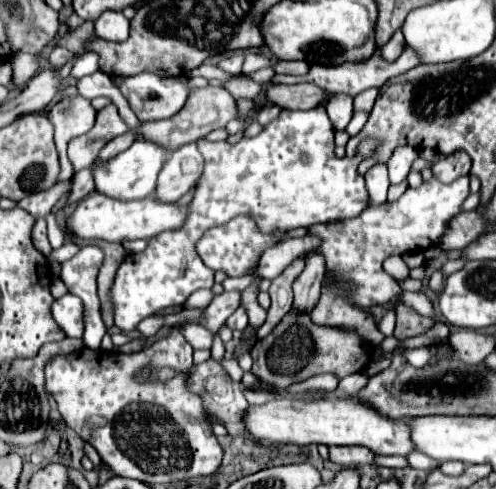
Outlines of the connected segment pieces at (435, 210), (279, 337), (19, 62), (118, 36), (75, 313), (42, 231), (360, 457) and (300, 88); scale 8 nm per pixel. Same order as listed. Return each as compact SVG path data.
M433 177L431 183L423 183L417 189L409 187L405 191L405 195L395 203L387 203L387 201L383 205L371 205L369 203L361 211L361 215L355 217L355 219L315 225L313 235L317 235L321 239L321 245L319 245L319 249L313 249L313 251L319 251L325 259L325 265L327 265L323 287L333 285L339 295L343 295L345 299L351 299L351 303L355 303L357 307L363 307L363 309L369 309L373 305L383 305L383 303L399 297L401 303L407 303L407 307L413 307L419 315L437 319L435 303L425 293L407 293L407 291L403 291L399 287L399 283L389 273L383 271L383 261L391 255L403 255L409 249L427 249L431 245L439 245L439 241L441 241L441 237L447 229L447 223L451 221L451 217L455 217L461 211L461 205L467 199L467 195L469 195L469 177L459 177L457 181L453 181L449 185L445 185L445 183L441 183Z
M287 313L283 321L271 331L269 337L253 345L253 373L267 385L289 387L313 375L333 371L339 379L359 373L371 361L369 345L349 329L333 329L315 325L305 313Z
M21 51L19 53L13 53L11 65L13 65L13 81L19 87L23 87L39 71L39 63L37 63L35 55L21 53Z
M105 11L99 19L93 21L95 35L105 41L125 41L129 37L129 19L119 11Z
M67 293L61 299L53 301L51 313L55 311L57 325L67 333L67 337L81 337L81 323L83 323L83 307L75 295Z
M37 219L35 227L33 227L33 245L37 251L41 251L45 257L49 257L49 253L53 251L49 239L47 239L47 221L45 219Z
M349 445L349 447L329 447L329 459L337 465L343 467L353 467L353 465L371 465L373 463L373 453L367 447L361 445Z
M313 83L297 85L269 85L265 89L265 99L281 109L313 109L319 103L327 103L329 95Z

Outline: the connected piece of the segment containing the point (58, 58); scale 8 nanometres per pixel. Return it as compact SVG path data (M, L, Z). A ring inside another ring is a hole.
M53 47L51 55L49 55L49 65L55 67L55 69L59 69L59 67L67 65L69 61L73 61L75 57L77 57L77 53L73 53L73 51L65 49L65 47Z

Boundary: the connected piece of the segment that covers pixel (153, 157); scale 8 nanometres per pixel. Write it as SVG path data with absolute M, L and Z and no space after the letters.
M137 139L127 151L115 155L111 161L95 161L91 165L93 179L95 179L95 191L107 197L115 197L119 201L131 201L131 199L143 199L149 197L155 191L157 175L165 163L165 159L171 155L171 151L147 141Z

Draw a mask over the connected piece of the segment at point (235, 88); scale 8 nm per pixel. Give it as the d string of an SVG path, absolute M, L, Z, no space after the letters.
M235 79L235 81L225 83L225 89L227 89L231 95L235 95L235 97L253 99L253 97L261 91L261 85L257 85L257 83L251 81L251 79Z

